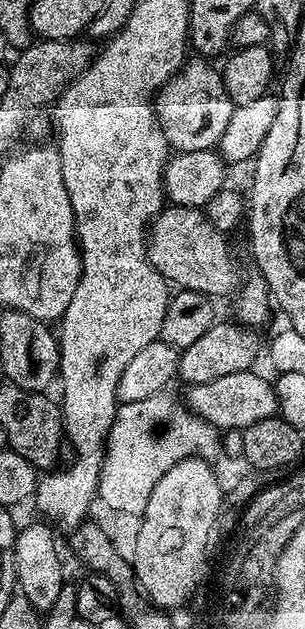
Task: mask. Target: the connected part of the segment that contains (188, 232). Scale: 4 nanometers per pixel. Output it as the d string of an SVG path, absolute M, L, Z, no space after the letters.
M169 205L153 220L147 232L149 260L174 288L198 291L210 297L232 296L238 290L243 275L237 272L233 251L225 239L228 239L226 232L217 231L204 210Z

